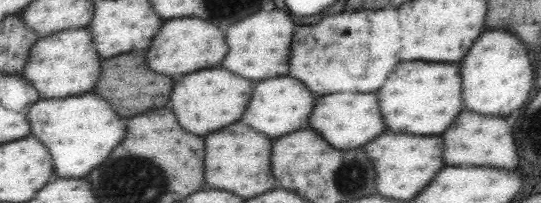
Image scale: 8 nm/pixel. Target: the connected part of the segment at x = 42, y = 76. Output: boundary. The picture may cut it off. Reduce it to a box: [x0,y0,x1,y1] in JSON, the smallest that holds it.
[22,26,102,99]

